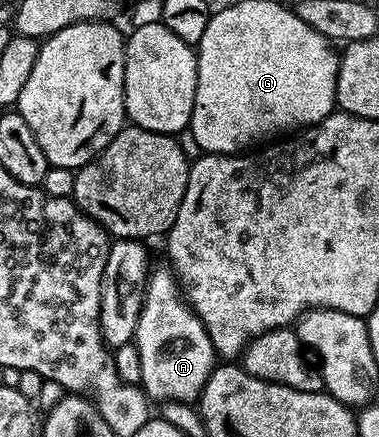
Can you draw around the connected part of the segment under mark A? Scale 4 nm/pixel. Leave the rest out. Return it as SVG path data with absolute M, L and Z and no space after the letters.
M155 266L148 276L132 342L139 351L143 374L140 386L151 400L190 403L201 396L202 386L214 372L216 352L206 326L183 298L169 266Z

